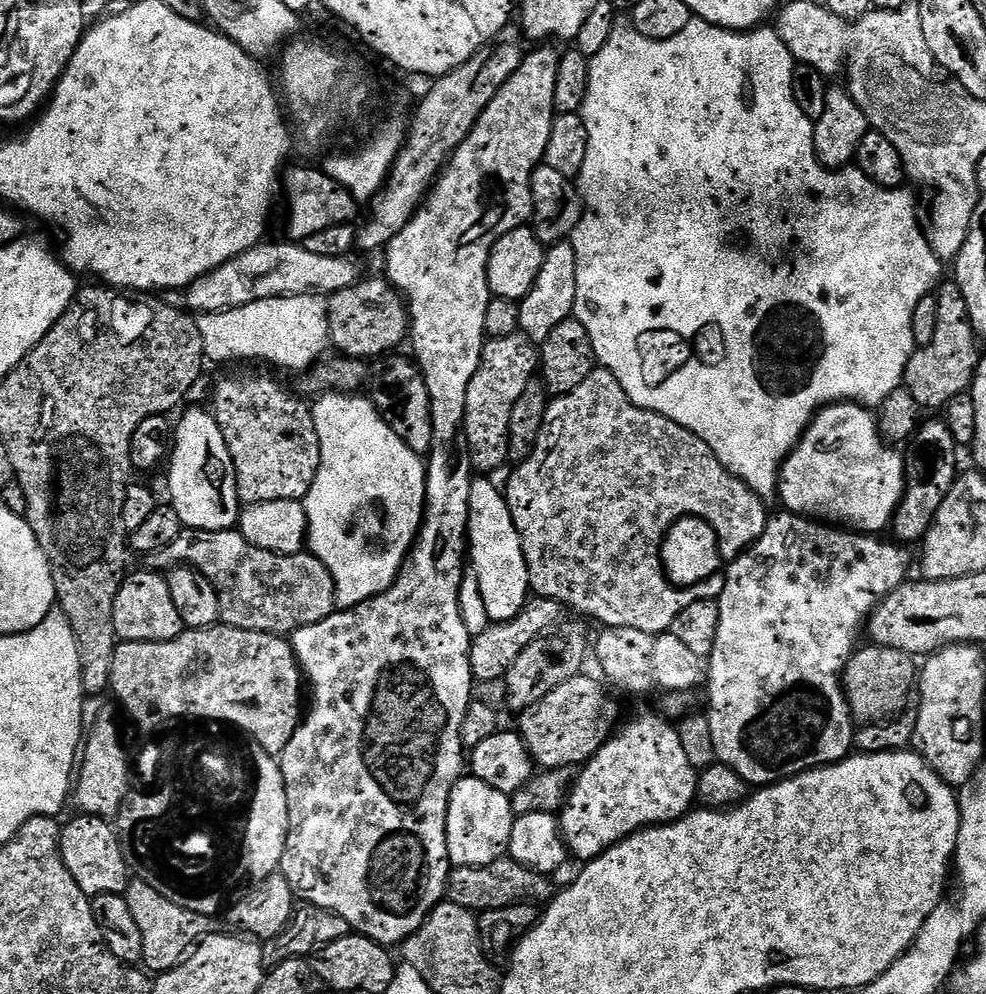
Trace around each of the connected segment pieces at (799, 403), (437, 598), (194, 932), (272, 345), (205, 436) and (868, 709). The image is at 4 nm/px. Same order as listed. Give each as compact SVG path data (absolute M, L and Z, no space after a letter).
M696 18L693 19L690 27L682 30L680 36L669 40L651 40L631 27L620 26L610 36L610 42L606 42L606 46L602 46L602 50L598 50L598 54L588 61L588 89L584 104L579 110L580 117L583 118L586 126L588 145L586 146L586 162L582 162L582 170L578 177L578 191L586 211L580 217L580 225L573 230L570 237L578 266L578 290L576 291L574 319L582 322L582 326L586 326L586 334L590 334L590 342L599 367L614 374L614 378L620 383L622 390L626 390L629 400L635 402L640 408L657 412L678 422L678 426L690 430L698 438L702 438L702 442L706 442L710 446L710 450L722 464L762 498L768 498L771 492L773 495L777 491L781 464L795 450L800 437L804 435L808 425L812 423L820 409L837 402L879 406L895 388L903 385L904 371L910 362L912 353L917 349L912 329L914 306L918 306L918 302L922 302L922 298L929 295L942 280L940 277L942 261L934 254L922 224L920 228L920 220L916 217L916 200L910 193L904 192L903 187L884 188L880 184L875 184L866 173L861 172L855 166L845 166L839 170L833 170L825 168L816 159L813 117L809 113L803 112L798 107L798 102L794 102L792 75L796 66L797 61L793 60L786 42L782 42L782 38L772 26L761 26L747 32L734 32Z
M536 46L536 48L525 55L523 62L518 66L518 70L514 70L514 74L510 74L510 78L506 82L506 86L502 86L502 90L494 98L494 102L490 102L490 106L486 106L486 110L482 110L482 114L478 118L478 122L474 126L474 130L470 130L470 134L463 142L456 147L456 153L452 155L451 160L448 161L443 172L440 173L434 187L429 191L425 201L420 205L416 210L415 216L413 216L412 221L407 224L405 228L398 233L393 240L388 243L386 249L386 255L388 255L388 273L386 273L386 279L397 292L403 294L406 297L406 303L408 305L408 311L410 313L410 345L416 351L416 356L414 355L415 363L418 365L421 372L424 373L424 381L428 386L428 393L430 394L430 400L432 402L432 425L434 426L434 442L432 443L431 452L427 453L426 463L427 463L427 474L428 474L428 486L427 486L427 503L424 509L424 518L423 524L420 527L419 537L412 546L411 551L407 555L407 559L404 561L403 571L399 573L396 581L393 582L393 585L390 586L388 590L384 593L378 594L376 597L370 598L368 601L362 602L360 605L356 605L353 608L346 610L333 610L331 614L325 618L325 620L319 620L317 624L307 624L301 628L296 629L295 632L291 633L290 643L293 650L296 651L296 660L300 664L301 673L306 677L307 683L308 680L312 683L312 709L307 709L306 715L303 717L300 725L296 727L296 732L292 737L286 742L286 750L281 752L278 759L280 762L280 769L284 775L284 793L286 794L286 802L288 803L288 826L289 834L286 838L286 846L282 850L282 858L280 866L278 869L279 875L286 878L286 882L290 882L292 887L293 897L297 901L313 904L319 908L325 908L330 910L334 914L338 914L342 918L346 918L346 922L350 922L352 927L352 932L362 935L369 936L371 940L376 941L378 944L383 944L385 946L396 946L403 945L405 940L409 940L413 934L415 934L421 926L426 922L426 918L429 914L439 906L440 903L445 899L447 890L448 890L448 874L450 871L450 861L448 859L448 847L446 846L446 818L448 817L448 803L450 802L450 794L454 790L456 783L462 779L466 772L466 749L464 743L462 742L462 720L466 718L466 710L468 705L472 703L474 699L474 677L472 671L470 670L470 650L472 649L472 638L473 635L468 632L467 624L463 620L463 614L460 612L460 588L463 586L464 579L466 577L466 541L468 538L468 515L470 514L470 486L472 485L474 479L474 469L472 466L472 455L468 449L468 439L464 433L464 415L466 414L466 390L470 386L470 378L474 378L474 374L478 370L480 365L480 355L484 349L486 343L486 333L484 327L486 326L486 310L490 306L490 302L494 299L490 286L488 285L488 263L490 262L490 254L494 250L494 246L498 242L498 238L502 238L506 234L510 234L510 230L515 228L523 228L533 219L534 213L532 211L532 173L540 167L544 155L546 154L546 142L550 142L550 130L552 129L552 123L556 121L557 111L556 103L554 102L554 86L558 82L558 66L560 65L561 53L559 51L555 52L555 47L552 46Z
M137 878L129 879L126 897L130 914L134 914L134 922L138 922L138 930L142 930L142 954L144 955L142 964L149 973L159 974L176 968L197 943L209 935L209 917L192 913L190 910L183 909L180 904L170 902L146 881Z
M319 295L279 296L225 312L206 312L196 320L202 334L204 359L216 364L231 360L265 360L304 374L329 351L328 305Z
M192 408L181 418L180 424L178 420L167 468L168 492L172 495L170 506L178 510L178 518L182 518L185 528L197 528L203 532L226 532L237 527L242 505L236 489L236 467L226 446L226 438L211 411L203 412L200 408Z
M879 646L867 647L861 647L852 653L852 659L844 668L842 679L853 717L865 724L875 724L882 720L891 720L904 711L909 703L908 695L911 692L913 695L918 684L918 664L902 650Z

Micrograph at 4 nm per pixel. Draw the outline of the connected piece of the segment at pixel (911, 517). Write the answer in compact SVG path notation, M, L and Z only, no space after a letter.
M925 419L916 430L912 446L913 460L909 459L906 464L904 499L900 501L900 507L896 509L890 525L891 531L896 531L895 539L900 542L923 541L925 534L928 533L928 527L932 525L932 520L936 516L938 506L942 506L946 494L958 475L958 469L956 469L958 445L943 419Z

